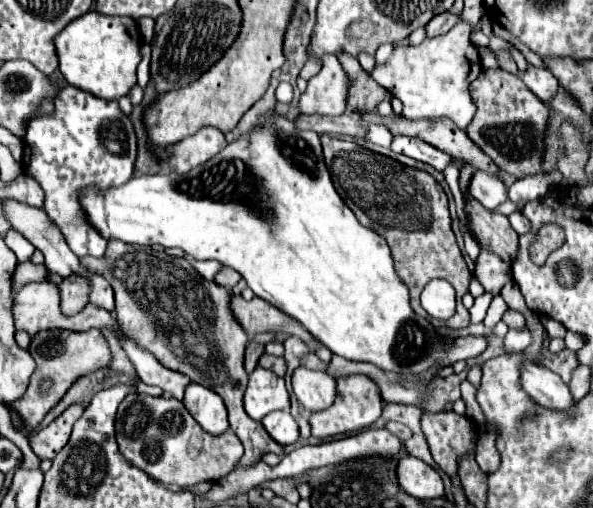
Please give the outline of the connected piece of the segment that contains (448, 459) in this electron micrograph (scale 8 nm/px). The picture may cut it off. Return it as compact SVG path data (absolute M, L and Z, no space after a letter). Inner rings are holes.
M453 411L449 413L423 413L421 427L431 445L431 455L435 463L447 473L457 473L457 457L475 451L477 435L471 421Z

